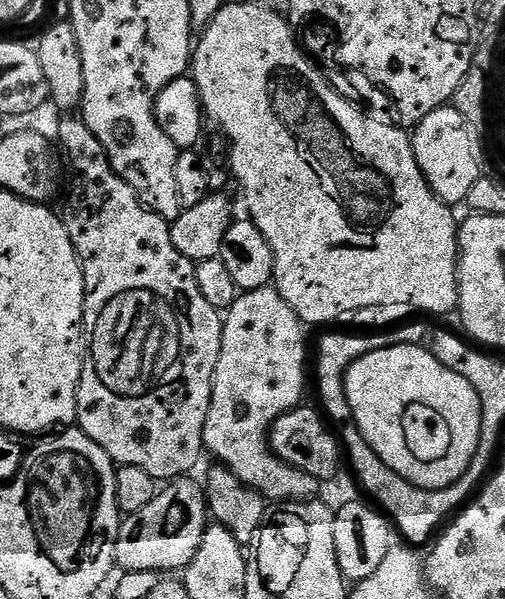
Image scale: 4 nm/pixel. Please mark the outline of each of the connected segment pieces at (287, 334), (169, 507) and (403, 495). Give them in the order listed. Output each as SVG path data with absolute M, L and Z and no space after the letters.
M275 287L241 291L223 317L224 333L218 366L214 370L210 414L206 414L204 447L207 455L217 456L219 463L229 468L248 488L259 492L268 502L291 502L315 497L321 481L310 474L279 460L268 445L268 429L282 414L301 403L304 396L304 331L305 325Z
M192 478L171 481L157 491L154 502L150 502L150 506L138 510L138 514L123 517L116 543L116 563L124 572L179 573L187 568L194 554L198 554L198 546L202 546L202 534L207 530L209 523L210 513L206 503L205 489L201 485L199 488Z
M470 467L466 470L466 474L462 474L462 478L458 482L454 482L449 488L443 488L442 490L419 488L410 482L406 482L398 474L394 474L394 478L392 478L392 480L386 480L382 486L384 486L384 488L382 488L382 494L375 492L375 494L371 496L371 499L378 505L379 511L391 521L395 531L399 533L399 535L401 532L401 534L409 540L405 540L409 545L417 546L416 544L424 543L427 545L429 541L433 539L437 529L439 529L453 513L463 509L465 505L473 499L474 493L478 488L478 480L474 474L474 470Z

